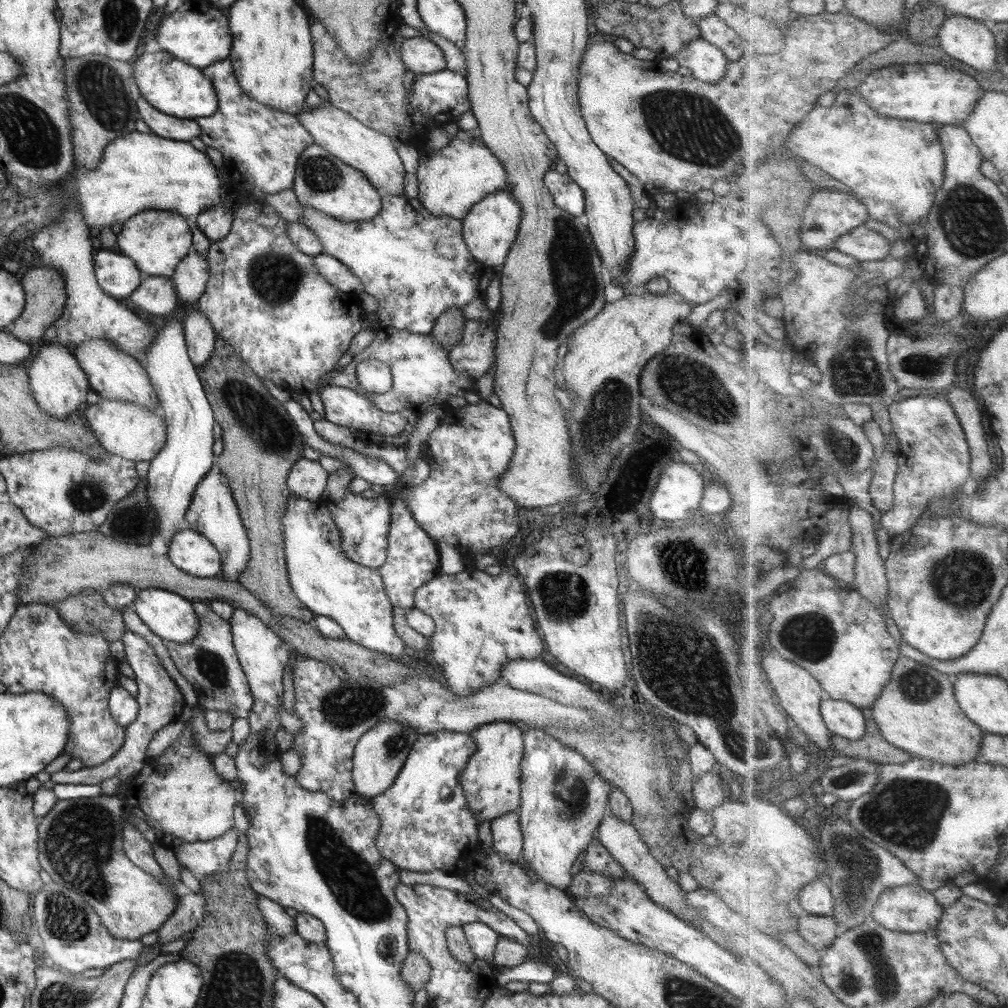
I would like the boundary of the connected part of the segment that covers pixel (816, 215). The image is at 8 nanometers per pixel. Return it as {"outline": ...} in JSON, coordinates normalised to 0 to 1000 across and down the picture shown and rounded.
{"outline":[[[812,188],[807,195],[807,200],[799,211],[799,218],[795,226],[798,246],[802,250],[817,251],[827,247],[831,236],[845,231],[855,225],[865,216],[862,204],[854,200],[847,191],[836,191],[827,188]]]}

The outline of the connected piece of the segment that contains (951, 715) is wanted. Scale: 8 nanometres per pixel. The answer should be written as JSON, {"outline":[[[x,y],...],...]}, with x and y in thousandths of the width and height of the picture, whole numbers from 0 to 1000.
{"outline":[[[897,649],[894,651],[887,665],[886,675],[871,697],[864,703],[863,708],[871,715],[876,730],[881,736],[908,750],[942,759],[962,757],[974,752],[977,724],[962,713],[962,710],[959,710],[954,703],[949,692],[949,681],[946,674],[941,669],[923,663],[905,652]]]}

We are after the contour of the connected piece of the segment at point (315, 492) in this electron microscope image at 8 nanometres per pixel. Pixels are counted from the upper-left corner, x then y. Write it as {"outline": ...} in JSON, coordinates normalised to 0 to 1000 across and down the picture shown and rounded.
{"outline":[[[302,453],[295,456],[285,472],[285,483],[290,490],[316,498],[324,481],[326,469],[316,458]]]}

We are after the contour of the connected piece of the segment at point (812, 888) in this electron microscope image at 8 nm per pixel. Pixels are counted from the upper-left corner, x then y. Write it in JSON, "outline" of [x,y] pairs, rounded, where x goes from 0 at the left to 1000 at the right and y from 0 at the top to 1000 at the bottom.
{"outline":[[[808,873],[794,887],[794,897],[806,908],[825,909],[829,903],[829,891],[821,873]]]}

